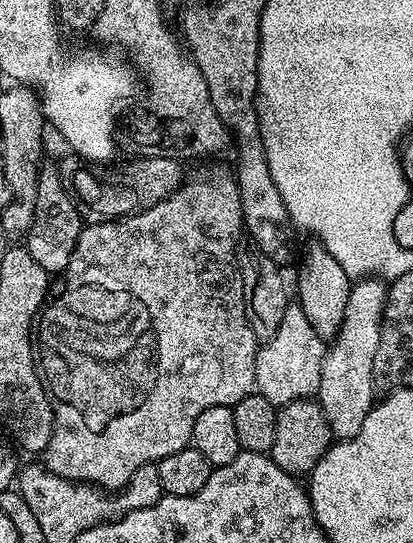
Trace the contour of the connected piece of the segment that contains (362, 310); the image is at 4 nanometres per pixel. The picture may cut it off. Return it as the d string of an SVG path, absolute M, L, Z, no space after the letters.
M373 276L357 281L349 292L340 330L327 347L322 364L318 401L332 429L333 439L353 438L358 428L362 428L362 420L366 420L366 416L373 408L372 369L374 352L378 352L385 301L386 286L381 279Z

